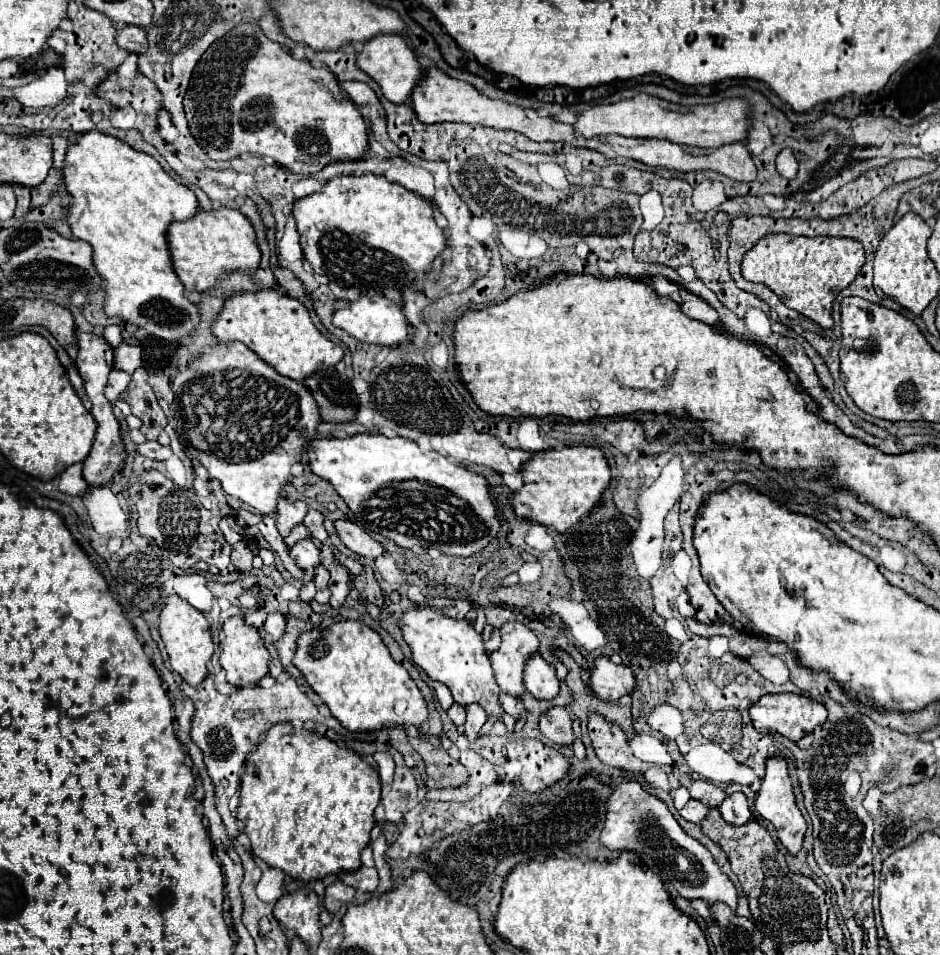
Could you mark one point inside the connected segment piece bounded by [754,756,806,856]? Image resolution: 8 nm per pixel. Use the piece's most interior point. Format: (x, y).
(775, 801)

